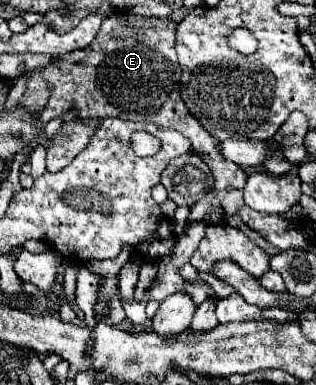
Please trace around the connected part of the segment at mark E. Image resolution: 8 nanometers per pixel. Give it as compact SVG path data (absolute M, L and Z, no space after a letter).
M165 17L163 29L149 27L143 31L121 31L123 35L119 39L113 39L113 31L99 31L89 47L57 57L57 63L45 67L45 71L29 71L27 89L19 105L33 111L33 115L41 115L43 123L75 109L79 119L119 117L129 121L151 121L157 127L181 131L191 141L193 151L209 165L215 179L213 191L191 207L189 219L199 221L209 213L209 223L225 224L243 206L247 177L239 165L221 157L215 139L197 123L197 119L193 119L181 99L181 67L175 55L175 27L177 23Z

